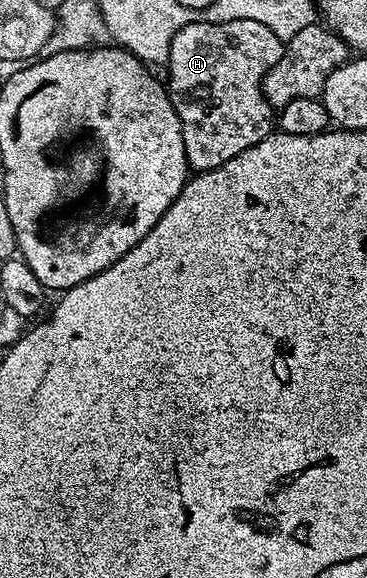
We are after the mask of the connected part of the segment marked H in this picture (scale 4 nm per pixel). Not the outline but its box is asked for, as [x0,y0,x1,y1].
[166,18,285,174]

